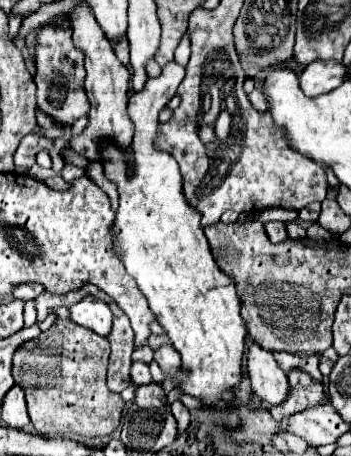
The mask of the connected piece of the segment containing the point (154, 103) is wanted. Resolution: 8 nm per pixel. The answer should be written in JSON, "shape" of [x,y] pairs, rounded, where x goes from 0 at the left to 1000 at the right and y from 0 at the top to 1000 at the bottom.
{"shape":[[[487,134],[464,147],[447,173],[425,173],[396,204],[368,213],[362,243],[385,274],[385,300],[379,300],[385,384],[362,388],[356,353],[350,353],[362,336],[345,336],[333,322],[311,314],[299,314],[299,327],[293,327],[299,344],[311,349],[305,357],[293,357],[293,371],[299,371],[299,384],[316,397],[328,397],[339,410],[339,458],[328,467],[328,489],[322,489],[333,555],[350,568],[362,599],[379,603],[396,634],[419,651],[430,682],[442,686],[447,704],[470,721],[493,761],[510,770],[516,809],[533,814],[527,836],[504,844],[504,853],[516,862],[561,871],[607,928],[624,928],[647,936],[652,945],[675,945],[687,941],[687,923],[681,923],[681,910],[664,906],[658,897],[664,879],[641,875],[641,862],[658,862],[670,844],[681,844],[687,822],[692,822],[687,796],[692,796],[692,774],[698,774],[704,717],[681,686],[687,660],[675,651],[664,612],[624,590],[624,581],[613,577],[601,559],[590,520],[578,515],[578,502],[567,493],[573,471],[550,454],[527,450],[527,432],[516,432],[516,379],[504,371],[504,353],[493,353],[481,336],[459,336],[436,327],[436,300],[447,300],[447,283],[453,283],[447,252],[464,235],[476,235],[481,217],[499,208],[521,169],[527,169],[527,147],[510,143],[504,134]]]}

